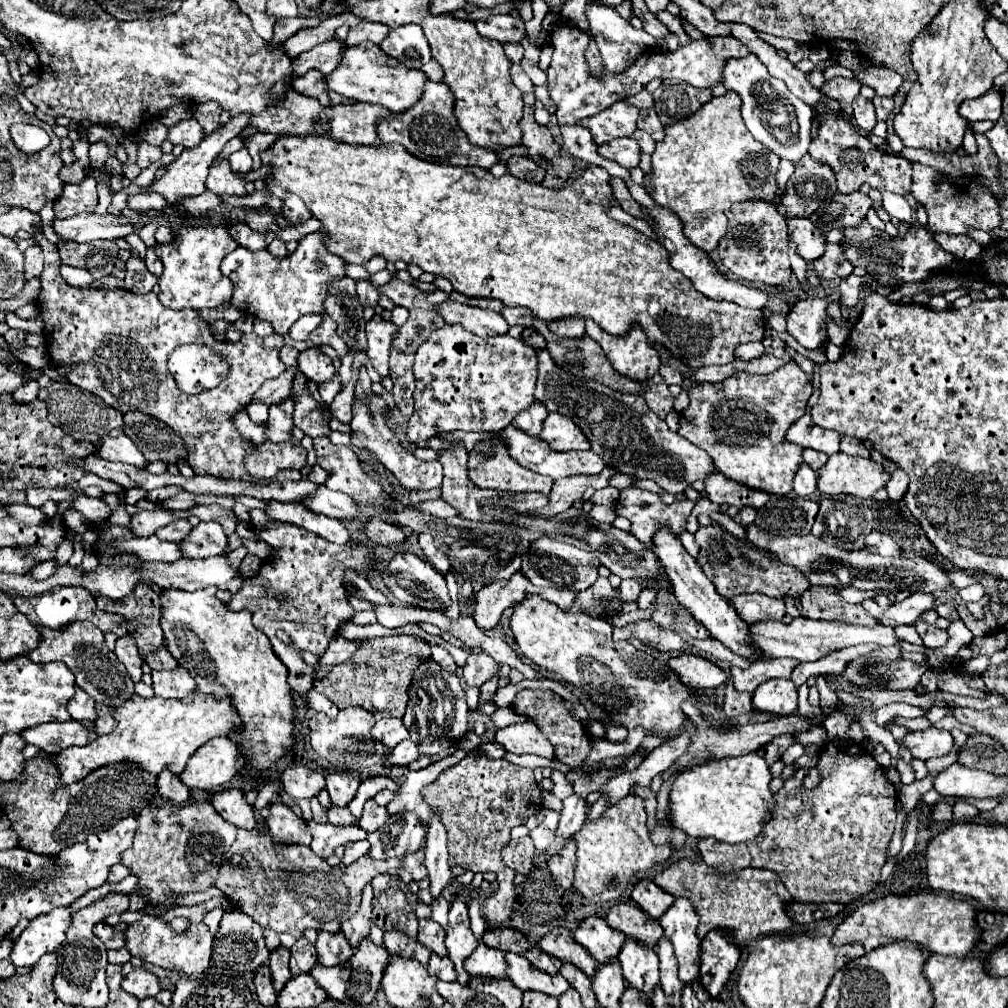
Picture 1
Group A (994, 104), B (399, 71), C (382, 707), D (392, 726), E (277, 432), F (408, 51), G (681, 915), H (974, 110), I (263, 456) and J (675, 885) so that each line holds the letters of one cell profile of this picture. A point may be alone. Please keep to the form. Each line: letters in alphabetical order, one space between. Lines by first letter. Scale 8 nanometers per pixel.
A H
B
C
D
E
F
G
I
J

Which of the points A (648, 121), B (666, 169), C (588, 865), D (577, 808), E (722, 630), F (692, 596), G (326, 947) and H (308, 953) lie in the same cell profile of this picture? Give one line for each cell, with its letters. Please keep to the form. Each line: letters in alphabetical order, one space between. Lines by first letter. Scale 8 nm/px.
A
B
C
D
E F
G
H

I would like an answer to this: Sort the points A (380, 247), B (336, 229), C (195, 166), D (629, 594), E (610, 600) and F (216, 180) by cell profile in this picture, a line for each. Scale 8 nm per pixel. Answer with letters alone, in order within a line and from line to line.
A B
C
D
E
F

